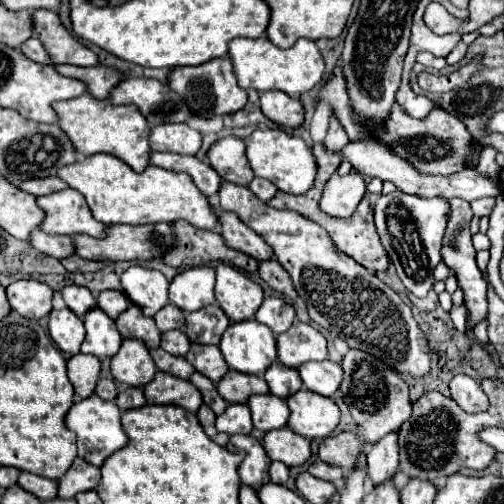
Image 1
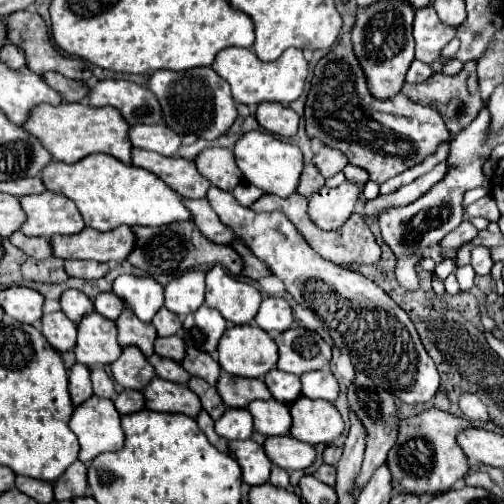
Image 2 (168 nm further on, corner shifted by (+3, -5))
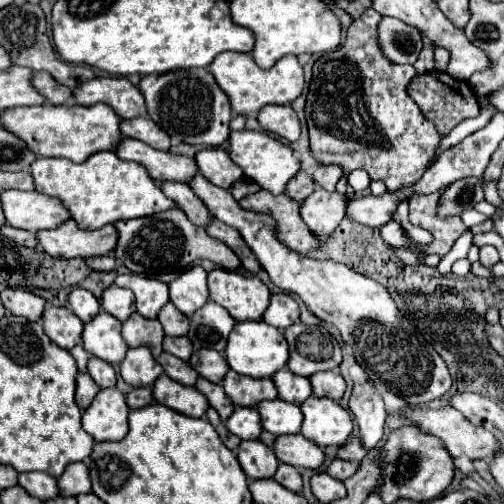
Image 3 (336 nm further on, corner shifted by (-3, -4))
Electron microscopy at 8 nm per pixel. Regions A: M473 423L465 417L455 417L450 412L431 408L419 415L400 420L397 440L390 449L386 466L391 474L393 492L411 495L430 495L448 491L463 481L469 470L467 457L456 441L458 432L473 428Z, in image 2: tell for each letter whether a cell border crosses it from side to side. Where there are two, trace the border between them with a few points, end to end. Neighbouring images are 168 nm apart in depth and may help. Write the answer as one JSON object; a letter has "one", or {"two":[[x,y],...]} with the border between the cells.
{"A":"one"}

